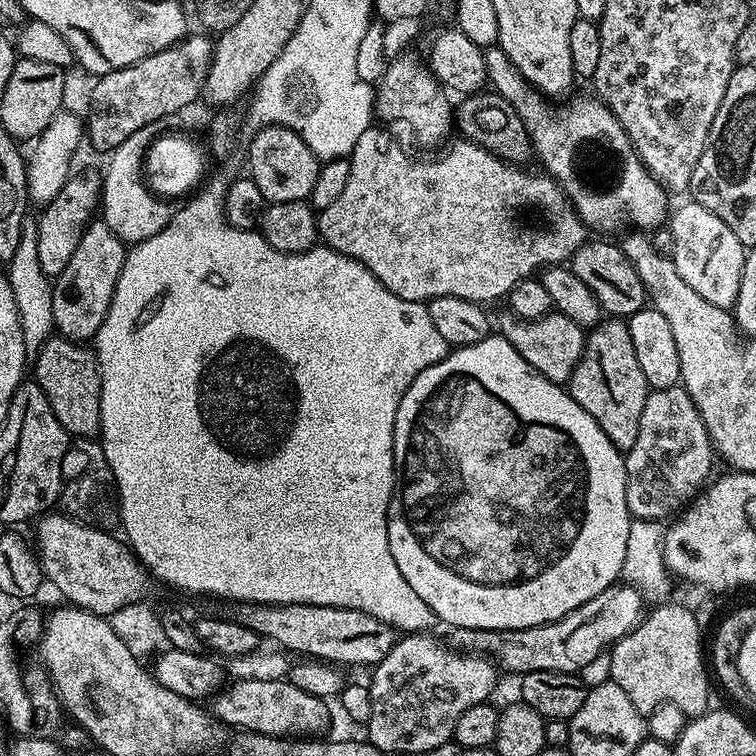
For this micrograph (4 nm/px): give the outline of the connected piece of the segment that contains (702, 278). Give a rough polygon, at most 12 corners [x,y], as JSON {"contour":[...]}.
{"contour":[[701,204],[670,216],[694,294],[735,309],[745,246]]}

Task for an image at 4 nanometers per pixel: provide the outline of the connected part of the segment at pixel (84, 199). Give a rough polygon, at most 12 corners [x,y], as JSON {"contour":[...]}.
{"contour":[[78,172],[35,221],[41,272],[66,270],[101,207],[101,173]]}

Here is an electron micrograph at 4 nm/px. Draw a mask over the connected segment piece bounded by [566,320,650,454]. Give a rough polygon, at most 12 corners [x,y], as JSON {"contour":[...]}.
{"contour":[[627,323],[589,331],[566,391],[626,454],[650,391]]}

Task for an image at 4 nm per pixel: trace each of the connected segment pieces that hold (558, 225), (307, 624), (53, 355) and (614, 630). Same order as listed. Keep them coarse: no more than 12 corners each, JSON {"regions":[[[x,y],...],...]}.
{"regions":[[[368,128],[320,240],[421,302],[503,301],[586,226],[540,170]],[[245,604],[237,624],[277,649],[374,666],[398,632],[362,608]],[[53,334],[35,383],[69,437],[100,430],[100,365]],[[611,584],[518,630],[452,628],[447,643],[515,674],[583,673],[633,632],[646,601]]]}

